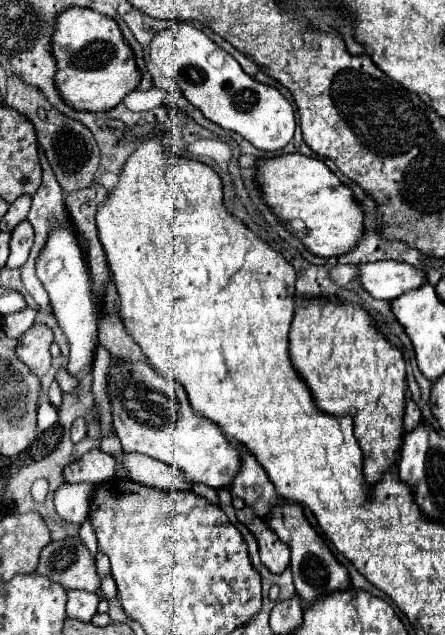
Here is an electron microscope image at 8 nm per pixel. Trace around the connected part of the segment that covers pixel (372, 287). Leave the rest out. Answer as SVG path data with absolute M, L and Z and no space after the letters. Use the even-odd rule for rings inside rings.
M368 262L358 266L360 286L380 300L392 300L412 288L418 288L424 280L424 272L404 262Z

